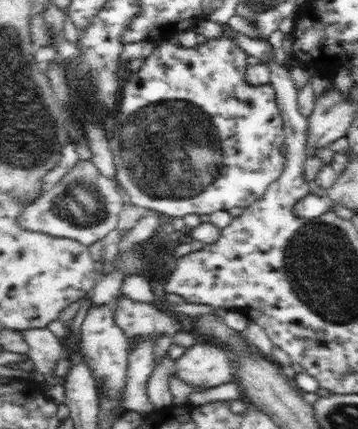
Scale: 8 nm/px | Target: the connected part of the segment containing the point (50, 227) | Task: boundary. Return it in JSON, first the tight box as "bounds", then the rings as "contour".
{"bounds":[17,159,127,246],"contour":[[[78,159],[58,184],[49,187],[34,201],[26,204],[17,217],[17,224],[26,231],[67,237],[90,246],[104,239],[116,227],[118,213],[127,203],[126,193],[113,179],[102,175],[92,160]]]}

